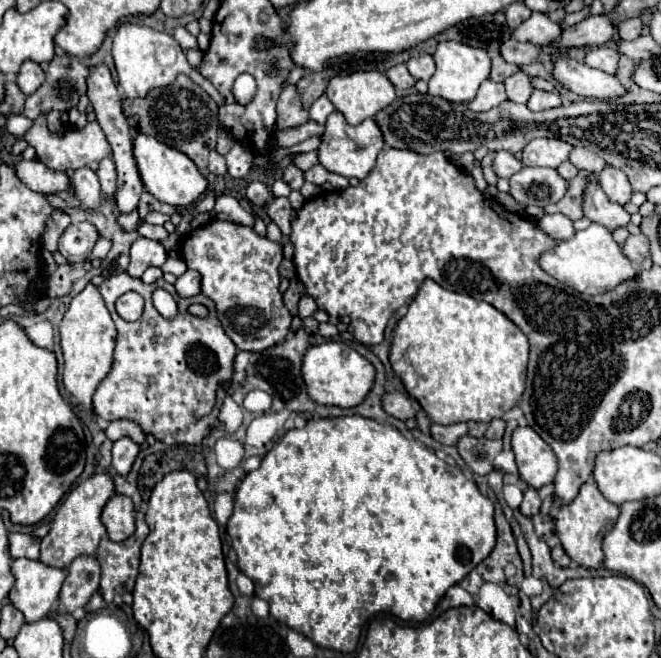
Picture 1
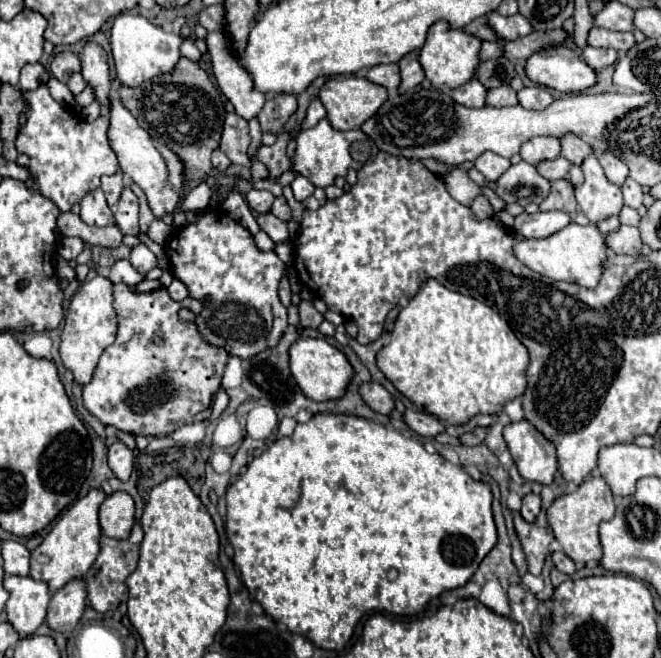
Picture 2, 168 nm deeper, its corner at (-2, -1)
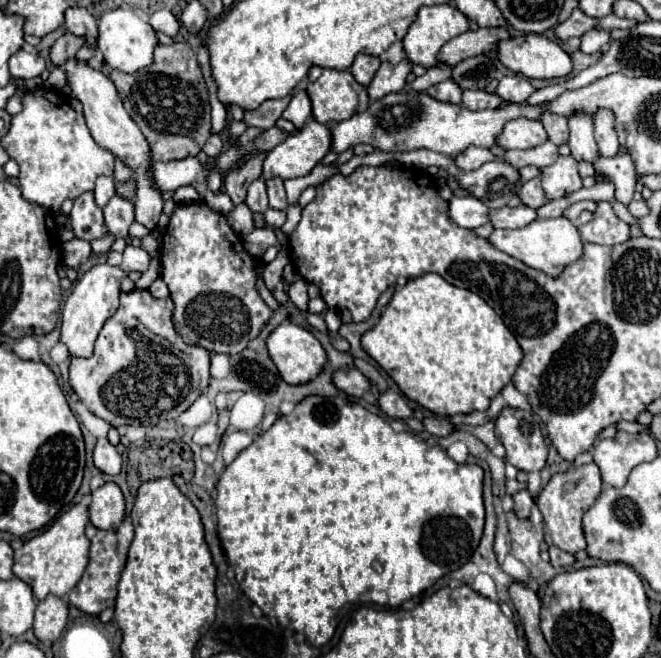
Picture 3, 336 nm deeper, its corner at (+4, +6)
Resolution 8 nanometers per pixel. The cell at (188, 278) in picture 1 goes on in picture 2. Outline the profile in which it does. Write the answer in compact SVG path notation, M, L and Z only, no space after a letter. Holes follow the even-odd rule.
M173 279L173 283L167 287L167 291L169 291L169 297L173 299L173 301L183 301L189 293L187 293L187 287L179 281L179 279Z

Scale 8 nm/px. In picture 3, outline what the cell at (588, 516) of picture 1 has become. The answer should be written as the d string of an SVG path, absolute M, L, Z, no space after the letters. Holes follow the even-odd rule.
M583 464L573 470L567 470L563 474L553 474L549 484L541 490L537 498L537 506L543 514L545 532L553 538L553 544L569 554L575 554L579 550L587 548L587 540L583 534L583 514L595 504L603 488L599 468L595 464Z

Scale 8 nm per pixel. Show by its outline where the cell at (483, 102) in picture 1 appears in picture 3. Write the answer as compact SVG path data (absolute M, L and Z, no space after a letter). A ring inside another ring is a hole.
M445 80L445 82L439 82L435 86L431 86L427 90L431 96L435 96L437 100L443 100L443 102L453 102L453 104L459 104L463 100L463 90L461 86L455 82L455 80Z

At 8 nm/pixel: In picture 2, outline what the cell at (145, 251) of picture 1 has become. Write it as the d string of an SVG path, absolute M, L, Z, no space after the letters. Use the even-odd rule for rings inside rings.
M139 243L137 247L131 249L129 263L131 263L141 275L145 275L145 273L149 273L149 271L157 265L157 259L155 259L153 251L151 251L145 243Z

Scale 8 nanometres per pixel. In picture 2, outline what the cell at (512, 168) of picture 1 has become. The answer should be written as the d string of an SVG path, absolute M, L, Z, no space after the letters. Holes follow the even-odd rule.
M491 151L481 153L481 155L473 161L473 165L475 165L475 169L477 169L489 183L497 181L497 179L501 177L501 173L505 173L505 171L511 167L509 159L499 157L497 153L491 153Z

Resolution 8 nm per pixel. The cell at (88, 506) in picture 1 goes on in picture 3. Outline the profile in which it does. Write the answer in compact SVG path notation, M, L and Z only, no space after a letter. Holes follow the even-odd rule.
M73 504L51 524L51 528L45 528L41 534L33 536L19 550L15 550L13 572L23 582L31 584L37 600L43 600L49 594L65 596L79 582L79 576L87 568L87 552L91 546L85 536L87 522L89 508L85 504Z

